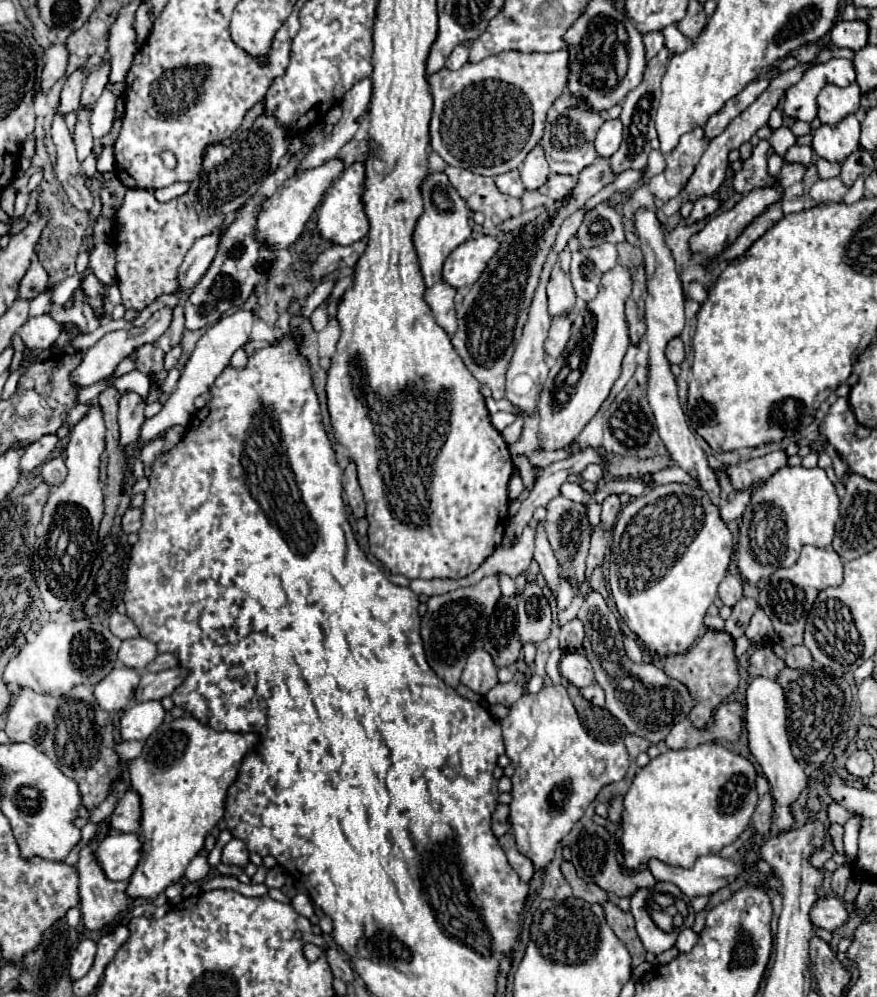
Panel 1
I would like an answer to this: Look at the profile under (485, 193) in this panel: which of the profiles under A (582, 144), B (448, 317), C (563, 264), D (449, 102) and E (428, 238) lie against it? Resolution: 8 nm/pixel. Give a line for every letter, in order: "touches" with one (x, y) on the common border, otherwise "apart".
A: apart
B: apart
C: apart
D: touches (471, 171)
E: touches (457, 192)

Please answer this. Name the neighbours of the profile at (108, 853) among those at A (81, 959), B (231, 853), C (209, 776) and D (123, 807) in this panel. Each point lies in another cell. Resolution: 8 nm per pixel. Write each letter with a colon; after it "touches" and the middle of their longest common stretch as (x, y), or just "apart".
A: apart
B: apart
C: touches (139, 857)
D: touches (123, 832)

